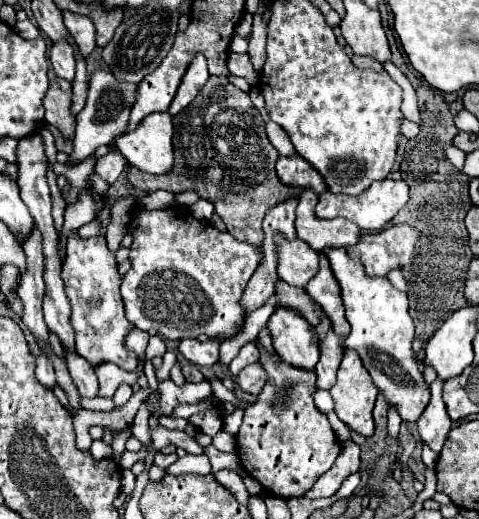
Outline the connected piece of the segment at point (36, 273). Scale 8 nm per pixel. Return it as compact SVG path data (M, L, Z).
M33 228L33 234L23 244L23 250L27 256L27 272L21 276L21 286L17 288L17 294L23 302L21 320L37 340L47 344L49 328L45 326L43 312L41 312L41 298L45 294L43 254L41 254L41 234L37 228Z

